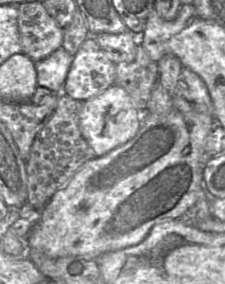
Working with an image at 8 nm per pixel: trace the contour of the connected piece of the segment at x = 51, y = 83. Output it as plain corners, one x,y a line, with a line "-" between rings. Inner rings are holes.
59,48
47,58
35,62
37,86
45,87
54,94
63,94
63,86
74,56

